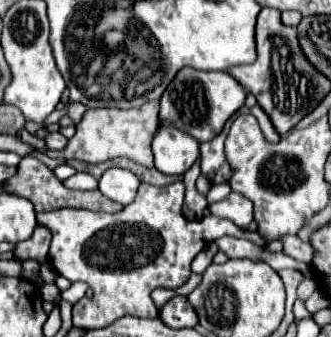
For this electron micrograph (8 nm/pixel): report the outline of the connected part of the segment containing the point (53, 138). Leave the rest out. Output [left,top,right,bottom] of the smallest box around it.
[44,133,68,149]

